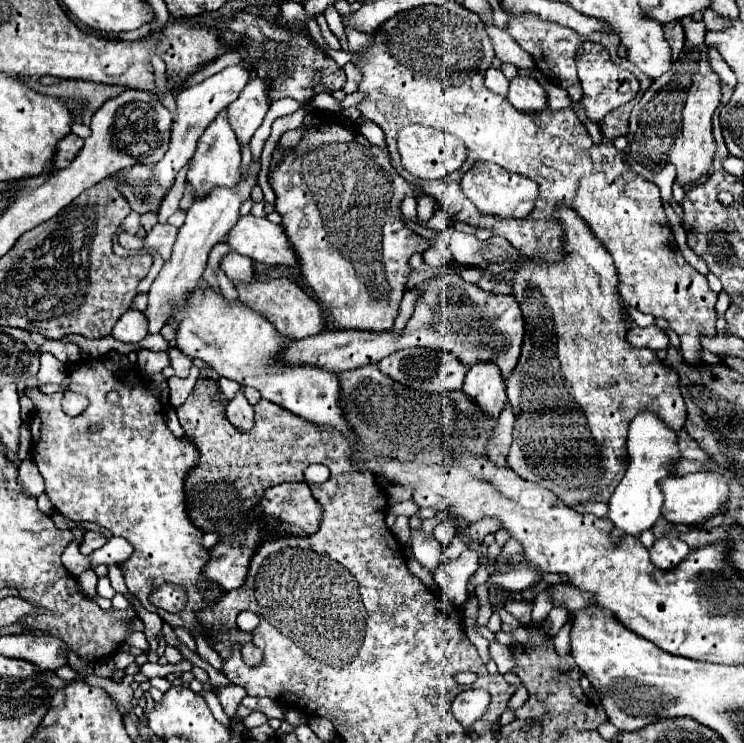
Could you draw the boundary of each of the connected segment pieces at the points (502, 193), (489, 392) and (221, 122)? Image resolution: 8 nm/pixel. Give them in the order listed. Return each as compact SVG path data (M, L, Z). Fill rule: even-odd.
M474 163L474 167L462 177L460 185L468 199L494 197L494 215L514 219L526 217L534 209L534 199L538 195L538 185L532 179L526 179L518 173L510 173L496 163ZM491 191L494 191L494 196L491 196Z
M476 363L466 373L462 391L478 405L484 417L498 419L506 409L506 385L494 363Z
M226 109L218 113L218 117L206 127L202 137L198 139L198 147L194 157L190 159L188 181L192 183L198 197L206 195L210 187L232 187L238 181L238 167L240 167L240 145L238 139L226 119Z

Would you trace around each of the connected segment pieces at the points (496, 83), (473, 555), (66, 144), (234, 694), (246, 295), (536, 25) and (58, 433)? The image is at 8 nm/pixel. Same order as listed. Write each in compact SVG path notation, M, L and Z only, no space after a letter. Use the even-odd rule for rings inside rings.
M490 67L484 77L486 77L486 87L488 87L492 93L502 95L502 97L508 95L508 79L504 77L504 73L502 73L498 67Z
M468 549L456 561L444 561L442 565L438 565L434 577L448 599L454 601L454 593L460 593L458 589L468 589L468 579L478 569L478 561L478 553L474 549Z
M68 133L64 139L58 141L56 145L56 155L54 155L54 167L66 167L66 163L82 149L82 139L76 137L74 133Z
M206 681L206 683L202 683L202 687L204 687L204 691L216 691L218 693L218 701L220 701L226 715L234 715L242 697L246 697L246 689L240 685L234 685L234 683L212 685L210 681Z
M274 277L274 279L268 279L268 281L252 279L248 285L238 283L236 291L238 291L238 295L244 303L248 303L254 311L262 313L264 317L268 317L274 325L278 325L278 331L282 331L284 335L290 335L294 339L304 339L304 337L310 337L310 335L324 331L326 321L324 321L322 309L318 307L318 303L314 303L312 297L308 297L288 277Z
M510 19L508 21L508 33L518 41L518 45L528 51L534 61L536 61L536 67L552 81L560 83L568 93L570 93L570 99L574 103L580 101L582 97L582 87L580 87L580 79L576 75L576 49L582 45L582 43L600 43L608 49L608 51L616 51L616 43L610 43L610 41L618 41L618 37L614 37L614 33L610 35L578 35L576 31L570 31L568 27L558 27L558 23L542 23L540 19Z
M92 359L90 363L70 367L70 379L72 381L66 389L84 395L88 399L86 411L76 417L64 413L62 392L46 394L38 389L26 389L26 397L34 403L34 417L30 419L28 425L32 431L32 461L38 465L40 475L44 477L46 495L50 497L54 509L66 519L72 519L76 523L94 521L100 527L108 529L112 535L128 539L134 547L134 555L120 565L128 591L134 593L148 611L158 613L172 627L184 625L186 629L196 629L204 637L208 637L208 633L198 625L194 613L206 607L206 603L212 603L214 599L224 595L224 591L216 585L210 585L210 581L202 579L202 567L210 553L202 547L202 531L194 531L194 525L190 523L190 519L186 519L182 475L186 475L186 471L194 467L194 459L198 459L196 445L188 437L176 437L168 429L164 421L162 403L158 403L152 391L142 383L144 379L140 375L116 377L104 365L102 359ZM112 389L120 393L118 405L106 403L106 393ZM162 583L176 583L184 587L188 603L182 611L168 613L148 601L150 593Z

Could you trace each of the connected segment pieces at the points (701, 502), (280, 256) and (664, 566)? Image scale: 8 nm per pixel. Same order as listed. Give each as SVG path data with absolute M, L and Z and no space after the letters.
M690 473L684 477L666 477L660 481L660 489L664 493L664 505L662 505L662 517L672 523L684 523L684 525L700 525L704 519L708 519L716 509L726 501L728 497L728 485L726 479L716 473Z
M252 213L242 215L238 219L238 223L230 229L228 233L228 241L232 251L246 255L258 263L266 263L266 265L298 265L298 259L294 259L294 251L290 251L290 243L286 239L286 233L282 231L282 225L274 225L270 223L266 217L254 217Z
M676 535L656 539L650 549L650 561L662 571L676 569L690 555L690 547Z

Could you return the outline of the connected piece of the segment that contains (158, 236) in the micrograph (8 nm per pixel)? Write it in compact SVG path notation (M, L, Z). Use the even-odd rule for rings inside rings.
M156 223L156 225L152 227L152 231L148 233L144 247L154 247L154 249L158 249L160 255L162 255L162 259L168 261L170 255L172 255L172 247L174 247L176 235L178 235L178 229L176 229L176 227L168 225L168 223L164 223L164 225L162 225L162 223Z

